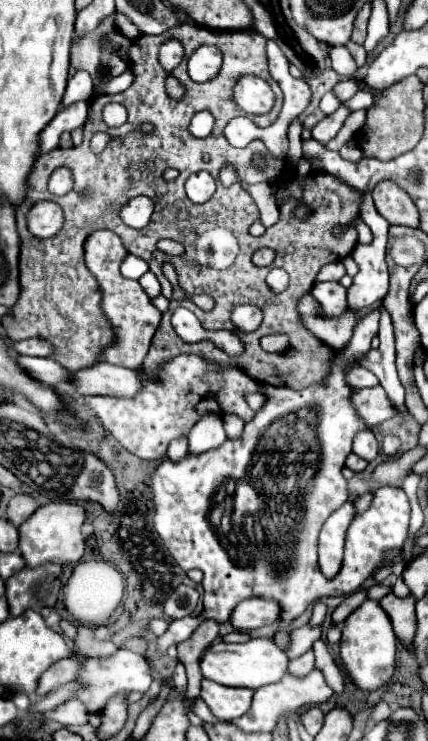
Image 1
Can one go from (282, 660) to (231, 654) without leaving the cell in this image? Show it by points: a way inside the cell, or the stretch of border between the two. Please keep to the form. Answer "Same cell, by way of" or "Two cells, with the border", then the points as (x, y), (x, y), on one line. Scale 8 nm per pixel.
Same cell, by way of (256, 658)

